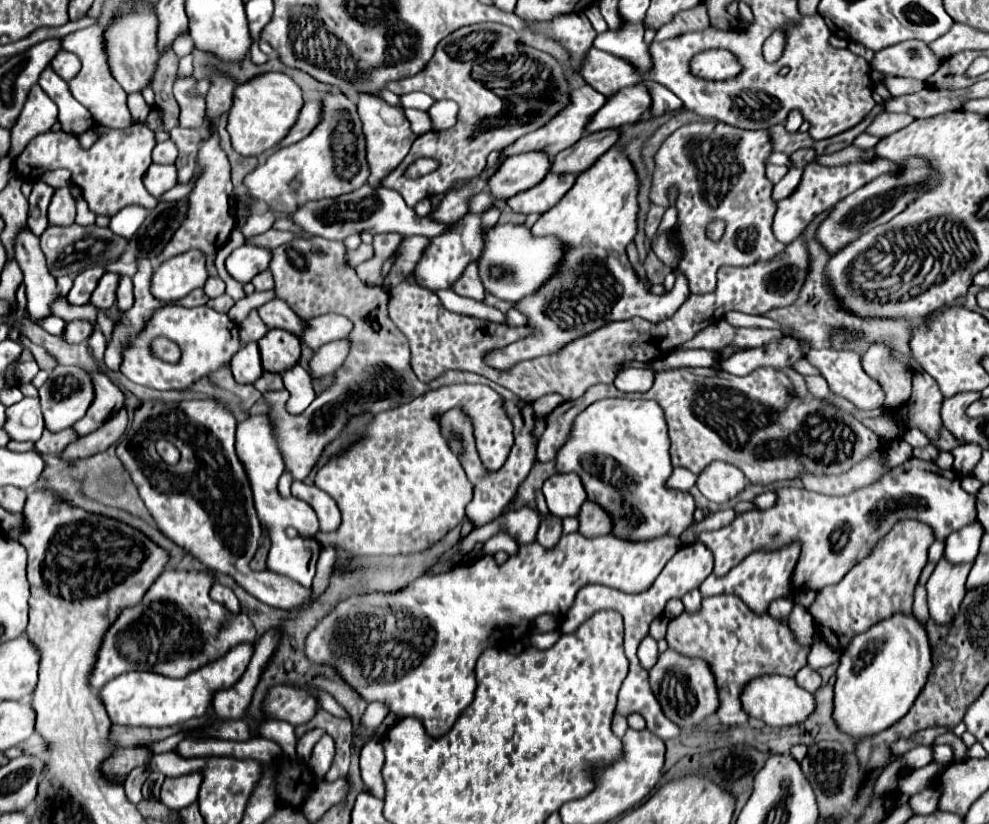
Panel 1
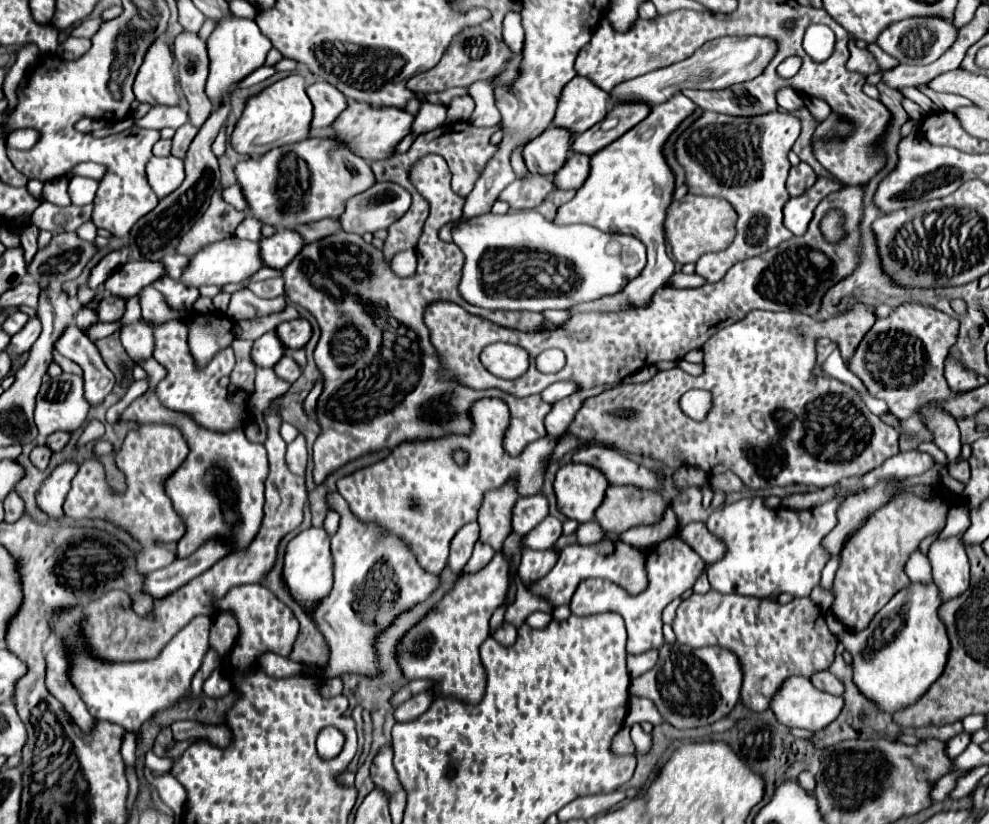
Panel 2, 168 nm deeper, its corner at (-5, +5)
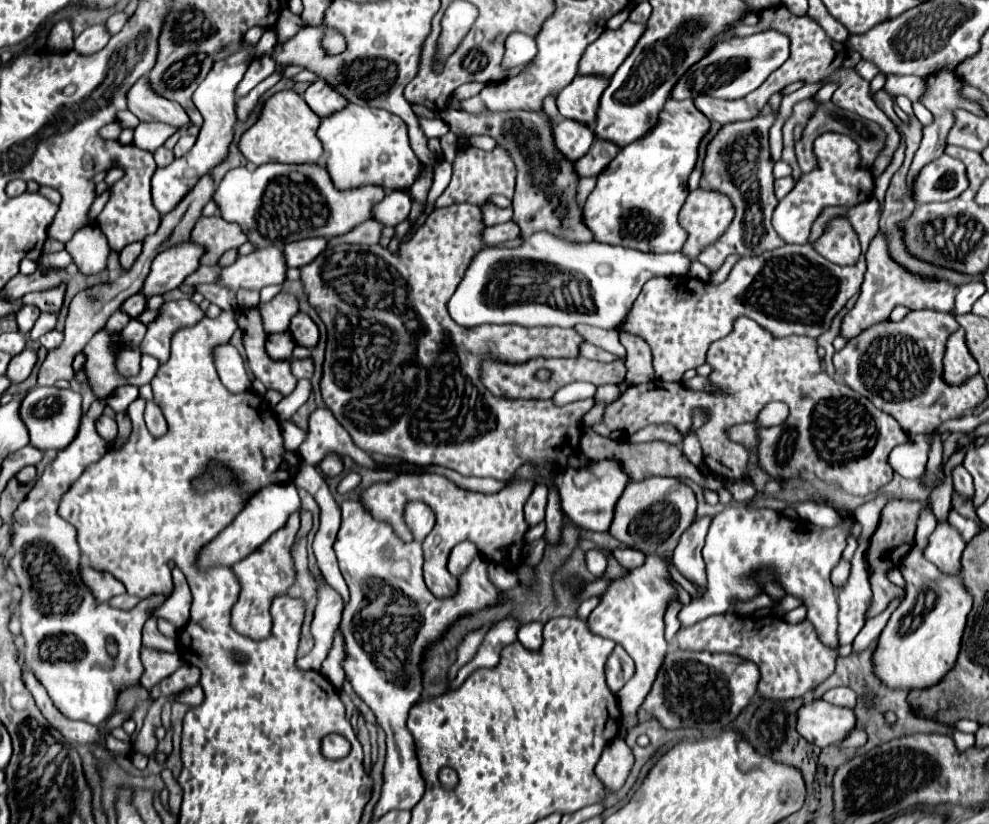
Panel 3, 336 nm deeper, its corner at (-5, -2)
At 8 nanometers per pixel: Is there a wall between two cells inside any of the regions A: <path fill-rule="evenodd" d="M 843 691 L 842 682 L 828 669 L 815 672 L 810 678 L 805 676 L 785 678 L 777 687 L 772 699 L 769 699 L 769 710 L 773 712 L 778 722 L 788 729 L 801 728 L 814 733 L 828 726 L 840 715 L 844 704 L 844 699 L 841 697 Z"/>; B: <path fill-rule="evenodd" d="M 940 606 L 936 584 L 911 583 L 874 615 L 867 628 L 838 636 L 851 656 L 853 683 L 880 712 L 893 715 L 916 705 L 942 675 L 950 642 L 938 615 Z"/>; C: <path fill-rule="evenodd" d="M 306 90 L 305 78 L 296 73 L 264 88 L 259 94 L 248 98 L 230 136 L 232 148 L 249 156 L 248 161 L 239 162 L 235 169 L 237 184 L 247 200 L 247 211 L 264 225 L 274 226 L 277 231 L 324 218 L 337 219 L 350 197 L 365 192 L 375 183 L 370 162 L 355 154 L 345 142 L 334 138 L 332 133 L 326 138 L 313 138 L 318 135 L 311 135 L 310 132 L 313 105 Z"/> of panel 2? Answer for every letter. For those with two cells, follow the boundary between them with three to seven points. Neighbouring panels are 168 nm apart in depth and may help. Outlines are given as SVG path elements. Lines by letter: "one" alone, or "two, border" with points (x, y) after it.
A: two, border (809, 678), (809, 681), (821, 691), (840, 696)
B: one
C: two, border (311, 135), (293, 143), (276, 146), (262, 155), (249, 157)

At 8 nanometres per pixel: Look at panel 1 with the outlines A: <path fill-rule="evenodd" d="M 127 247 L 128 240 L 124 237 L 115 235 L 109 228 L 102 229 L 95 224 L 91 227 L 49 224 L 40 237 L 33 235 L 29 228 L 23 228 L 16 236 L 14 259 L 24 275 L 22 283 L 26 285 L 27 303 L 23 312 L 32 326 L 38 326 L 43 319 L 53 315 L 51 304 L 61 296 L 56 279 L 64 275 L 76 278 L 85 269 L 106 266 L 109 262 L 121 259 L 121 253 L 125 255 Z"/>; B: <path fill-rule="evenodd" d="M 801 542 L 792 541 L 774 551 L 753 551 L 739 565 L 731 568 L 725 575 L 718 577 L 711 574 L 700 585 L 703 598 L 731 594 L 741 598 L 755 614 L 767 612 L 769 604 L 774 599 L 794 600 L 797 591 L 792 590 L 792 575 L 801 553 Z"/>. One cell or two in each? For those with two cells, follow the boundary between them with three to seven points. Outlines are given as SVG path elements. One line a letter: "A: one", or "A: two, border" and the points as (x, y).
A: two, border (39, 237), (40, 250), (45, 259), (46, 268), (55, 279)
B: one

